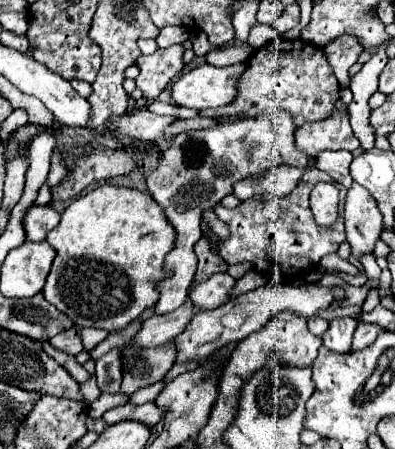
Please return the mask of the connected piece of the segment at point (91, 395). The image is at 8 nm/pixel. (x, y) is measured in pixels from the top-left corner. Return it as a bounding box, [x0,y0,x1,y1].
[80,378,100,404]

